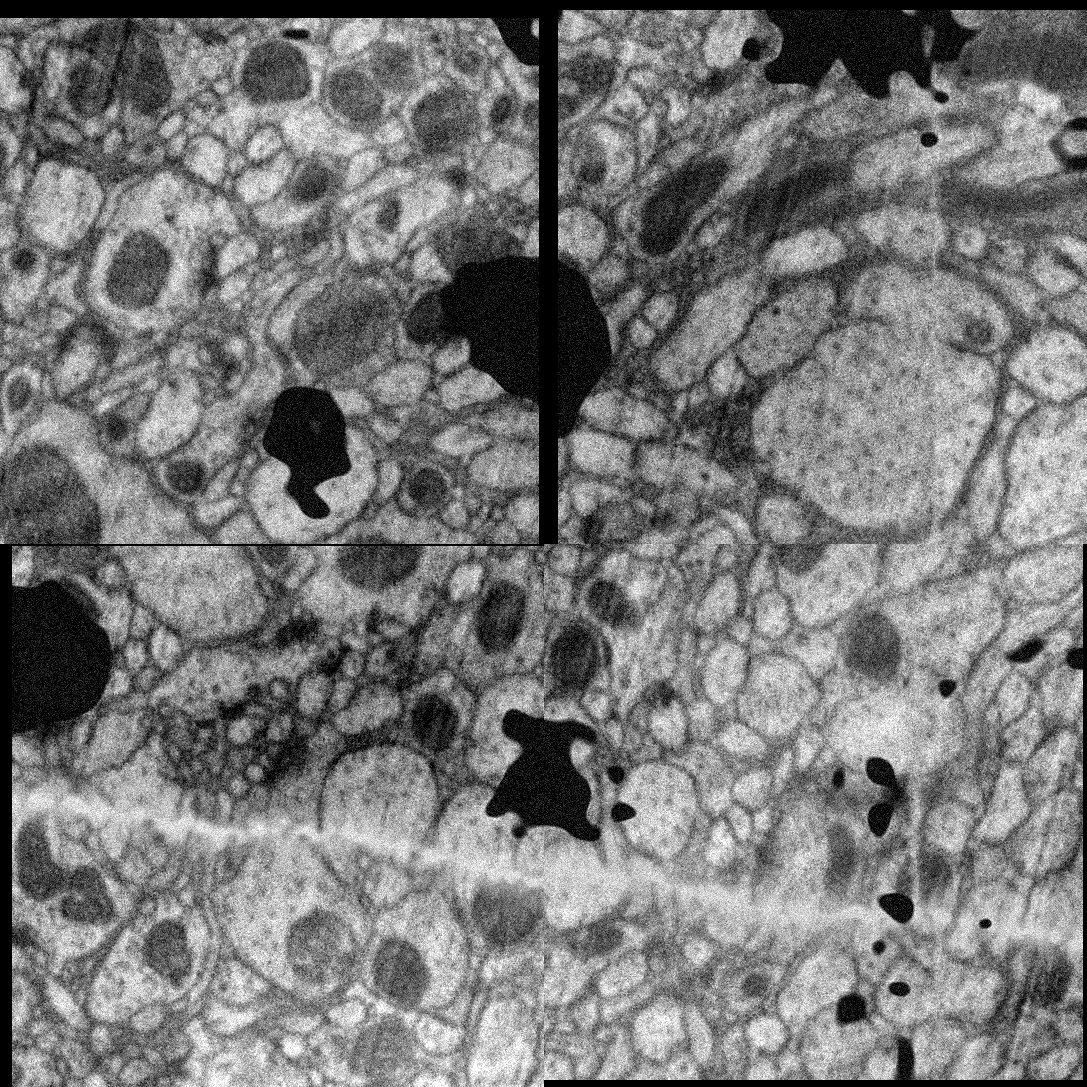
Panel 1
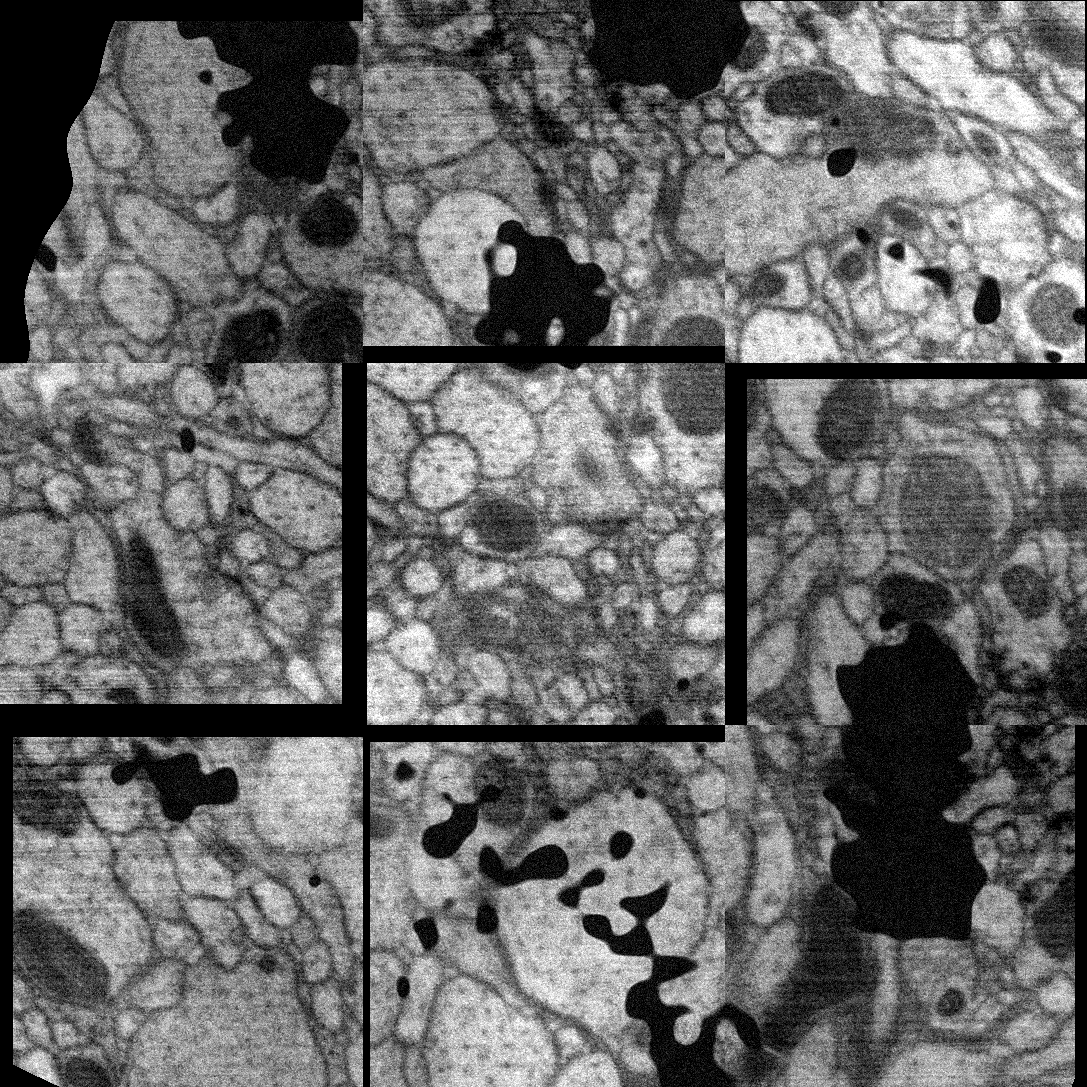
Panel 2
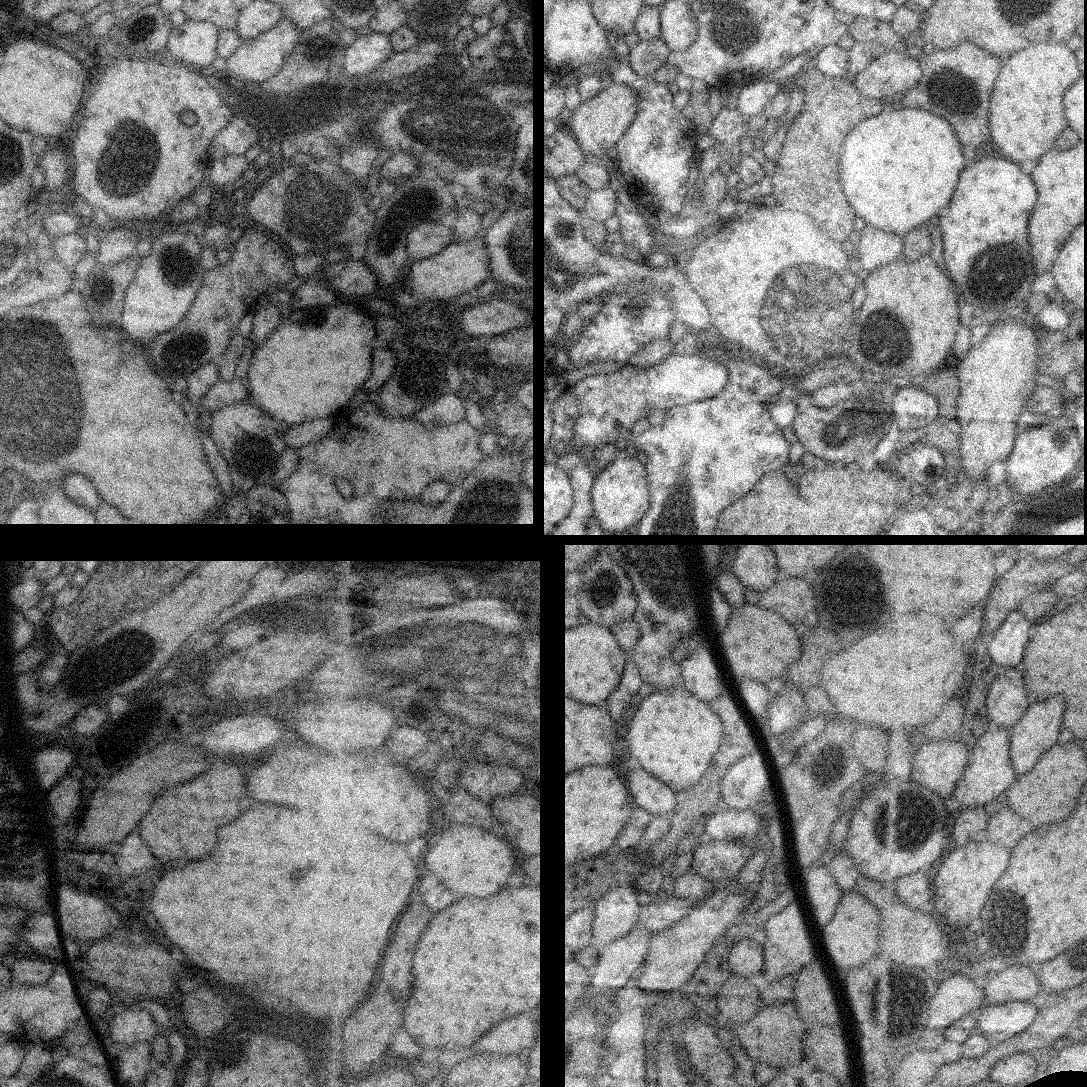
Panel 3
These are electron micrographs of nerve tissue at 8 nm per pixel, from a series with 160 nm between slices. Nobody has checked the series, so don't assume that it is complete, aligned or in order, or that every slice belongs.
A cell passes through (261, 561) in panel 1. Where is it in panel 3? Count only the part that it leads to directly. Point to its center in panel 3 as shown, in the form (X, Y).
(249, 440)

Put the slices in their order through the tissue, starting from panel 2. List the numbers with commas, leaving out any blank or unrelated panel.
2, 1, 3

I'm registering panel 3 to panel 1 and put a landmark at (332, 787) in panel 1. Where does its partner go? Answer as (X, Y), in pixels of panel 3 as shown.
(838, 154)

